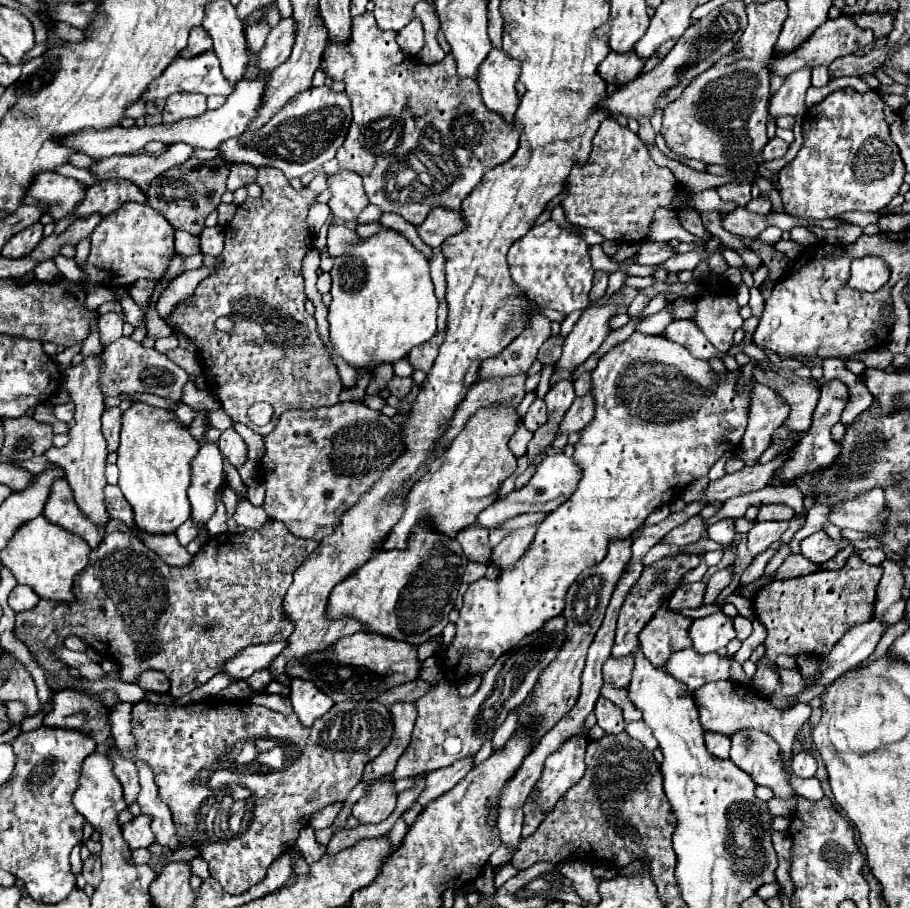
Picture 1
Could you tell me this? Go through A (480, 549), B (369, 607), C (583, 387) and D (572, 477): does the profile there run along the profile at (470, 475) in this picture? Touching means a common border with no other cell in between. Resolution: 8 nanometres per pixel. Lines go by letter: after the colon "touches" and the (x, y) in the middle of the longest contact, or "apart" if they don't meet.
A: touches (465, 527)
B: touches (407, 543)
C: apart
D: touches (483, 509)

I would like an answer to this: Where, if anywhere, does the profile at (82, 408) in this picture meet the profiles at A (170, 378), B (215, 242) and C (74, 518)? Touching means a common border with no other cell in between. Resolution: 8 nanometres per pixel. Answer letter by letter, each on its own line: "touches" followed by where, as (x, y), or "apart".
A: touches (98, 377)
B: apart
C: touches (79, 507)

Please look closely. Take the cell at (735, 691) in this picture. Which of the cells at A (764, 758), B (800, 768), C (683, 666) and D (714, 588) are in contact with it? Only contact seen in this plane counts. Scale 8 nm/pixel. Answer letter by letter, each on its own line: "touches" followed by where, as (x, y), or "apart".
A: touches (772, 739)
B: touches (790, 764)
C: touches (710, 682)
D: apart

